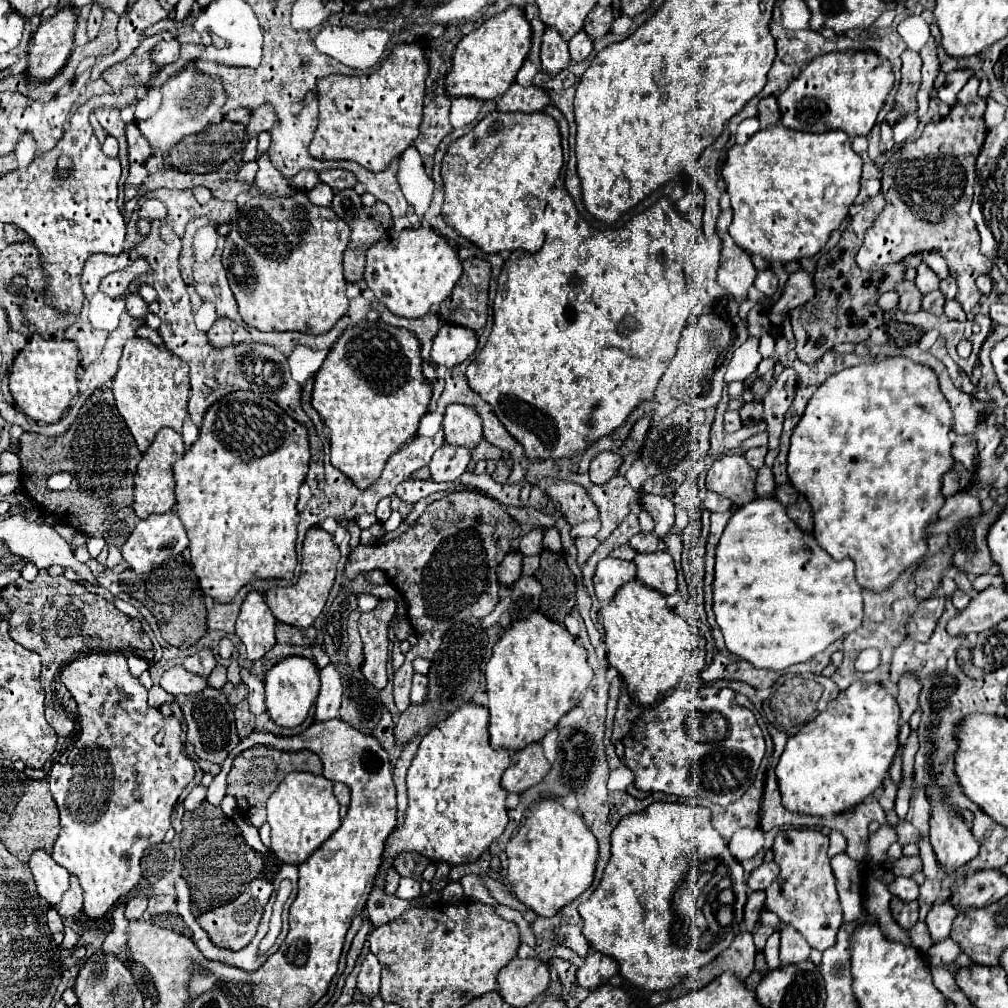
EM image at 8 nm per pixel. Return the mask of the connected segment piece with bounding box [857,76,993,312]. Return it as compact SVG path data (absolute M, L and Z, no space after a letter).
M971 76L969 82L959 92L957 104L951 108L949 116L941 118L939 122L927 124L923 134L917 140L907 142L883 166L881 192L887 200L887 206L883 208L879 218L875 218L871 230L865 232L863 246L857 254L859 268L863 270L879 270L885 264L901 262L907 254L921 254L921 252L941 254L949 264L949 274L955 276L957 280L955 300L961 304L965 312L969 312L981 300L981 292L975 286L977 276L989 274L993 266L993 262L979 252L979 232L975 228L975 222L969 218L969 208L973 200L973 184L975 184L975 160L987 136L987 126L983 120L983 112L987 104L983 98L977 96L977 88L979 88L979 80L977 76Z

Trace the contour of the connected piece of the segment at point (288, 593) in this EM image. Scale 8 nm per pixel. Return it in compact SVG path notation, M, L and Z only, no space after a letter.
M311 528L305 536L305 544L303 544L303 574L299 576L299 582L291 588L273 588L265 594L265 602L271 608L273 616L279 622L285 622L289 626L295 628L309 628L313 626L315 618L323 612L329 590L333 586L335 580L335 572L337 572L337 564L339 564L339 548L333 544L331 534L327 534L321 528Z

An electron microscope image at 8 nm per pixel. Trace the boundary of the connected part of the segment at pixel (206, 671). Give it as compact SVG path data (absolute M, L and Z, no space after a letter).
M203 648L203 650L199 650L197 654L193 654L193 656L185 658L183 668L185 668L185 670L189 670L189 672L193 672L193 674L197 674L197 676L209 678L211 670L215 668L215 664L217 664L217 662L215 662L215 658L213 658L211 650L209 650L209 648Z

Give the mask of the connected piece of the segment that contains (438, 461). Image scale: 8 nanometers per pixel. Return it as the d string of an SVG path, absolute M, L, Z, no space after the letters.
M443 444L429 464L433 482L453 482L457 480L471 462L471 450L461 450L461 446Z

